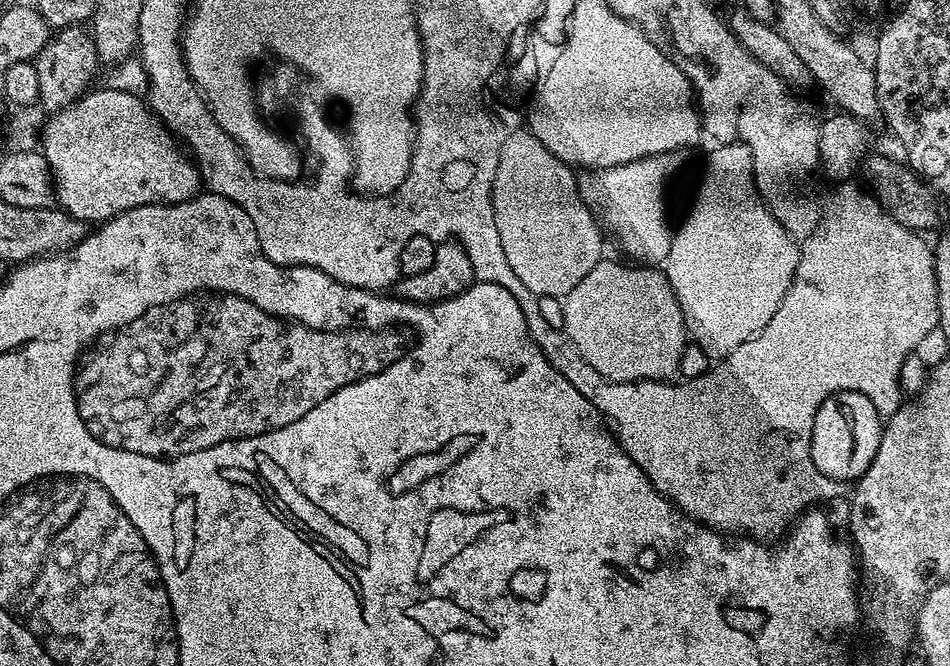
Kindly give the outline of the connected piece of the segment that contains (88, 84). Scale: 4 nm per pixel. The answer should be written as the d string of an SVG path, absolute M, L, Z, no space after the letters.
M80 26L59 29L49 39L48 45L38 53L34 63L38 70L39 107L44 107L48 114L69 108L93 87L92 75L98 69L98 61L91 31Z

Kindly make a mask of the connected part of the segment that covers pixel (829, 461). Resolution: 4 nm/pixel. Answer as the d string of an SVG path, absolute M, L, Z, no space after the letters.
M840 391L828 396L815 412L811 431L811 458L820 474L845 484L853 483L869 468L883 432L877 407L860 391Z

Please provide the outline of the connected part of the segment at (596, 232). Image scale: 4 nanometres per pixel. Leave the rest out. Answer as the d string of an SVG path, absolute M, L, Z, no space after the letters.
M521 135L508 142L497 179L492 183L492 196L496 199L496 226L506 259L510 259L510 268L528 290L568 294L603 257L604 236L595 216L584 202L578 201L570 174L536 140Z

